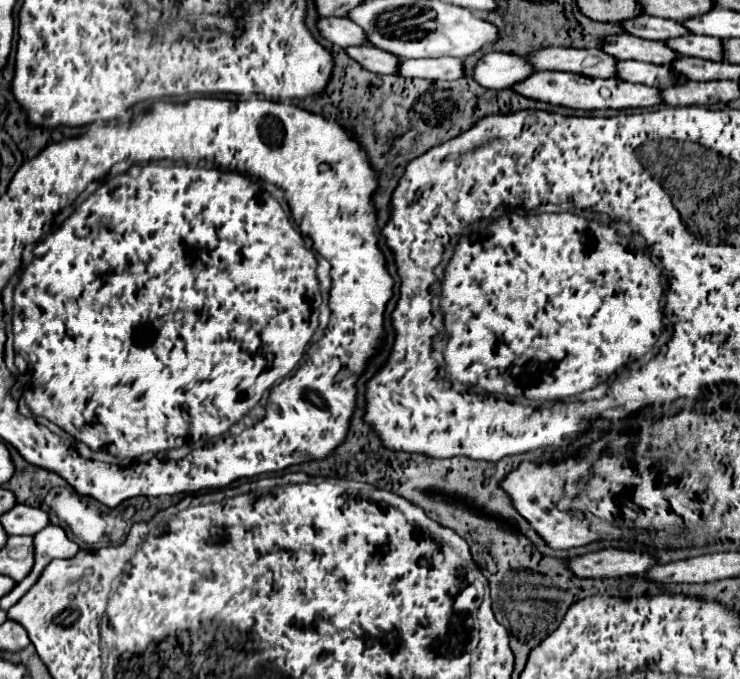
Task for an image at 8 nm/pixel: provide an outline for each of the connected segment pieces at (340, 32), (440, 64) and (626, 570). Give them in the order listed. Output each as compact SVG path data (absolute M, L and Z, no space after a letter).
M318 18L316 22L322 38L330 40L336 46L348 48L348 46L362 46L366 44L366 36L364 30L354 22L350 22L348 18Z
M458 58L404 60L398 64L398 74L404 78L456 80L456 78L462 78L462 60L458 60Z
M610 548L572 558L568 562L568 570L580 578L618 578L626 574L644 574L652 564L654 558L648 554Z

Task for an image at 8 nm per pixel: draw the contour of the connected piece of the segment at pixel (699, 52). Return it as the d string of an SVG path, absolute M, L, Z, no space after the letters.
M678 36L676 40L666 40L664 42L668 48L678 52L680 56L694 56L702 60L722 60L722 42L712 36Z

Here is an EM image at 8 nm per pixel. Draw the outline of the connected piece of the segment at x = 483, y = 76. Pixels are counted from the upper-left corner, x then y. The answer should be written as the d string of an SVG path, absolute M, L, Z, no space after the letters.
M490 52L482 56L474 66L474 80L492 90L510 88L512 84L530 76L534 68L528 64L526 58L504 54L504 52Z

